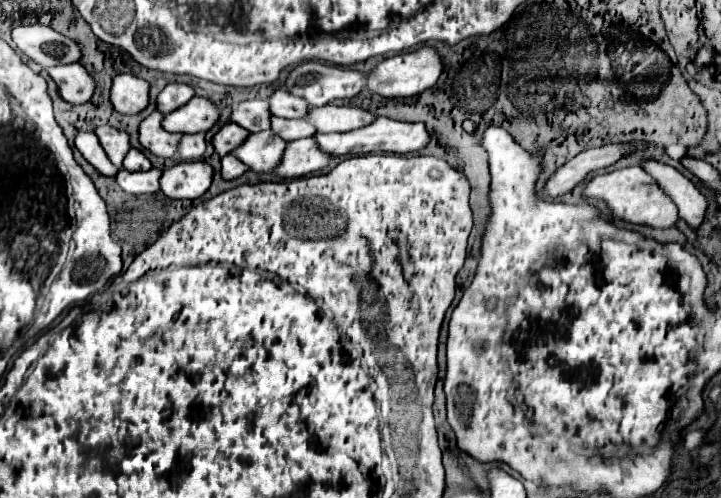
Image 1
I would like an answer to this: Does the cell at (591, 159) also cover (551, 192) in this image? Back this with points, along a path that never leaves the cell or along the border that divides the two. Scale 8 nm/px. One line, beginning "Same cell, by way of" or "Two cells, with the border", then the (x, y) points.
Same cell, by way of (570, 174)

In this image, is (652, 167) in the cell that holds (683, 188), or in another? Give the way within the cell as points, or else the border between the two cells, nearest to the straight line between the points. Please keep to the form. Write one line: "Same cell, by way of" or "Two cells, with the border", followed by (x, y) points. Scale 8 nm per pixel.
Same cell, by way of (667, 175)

